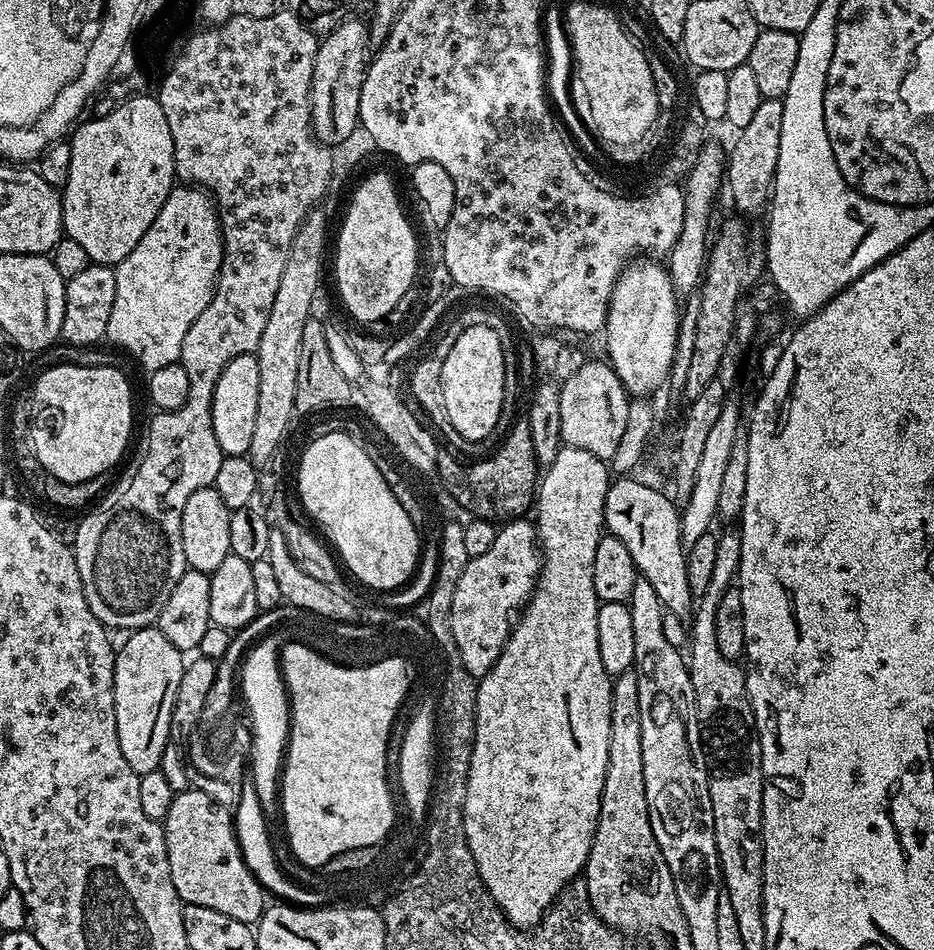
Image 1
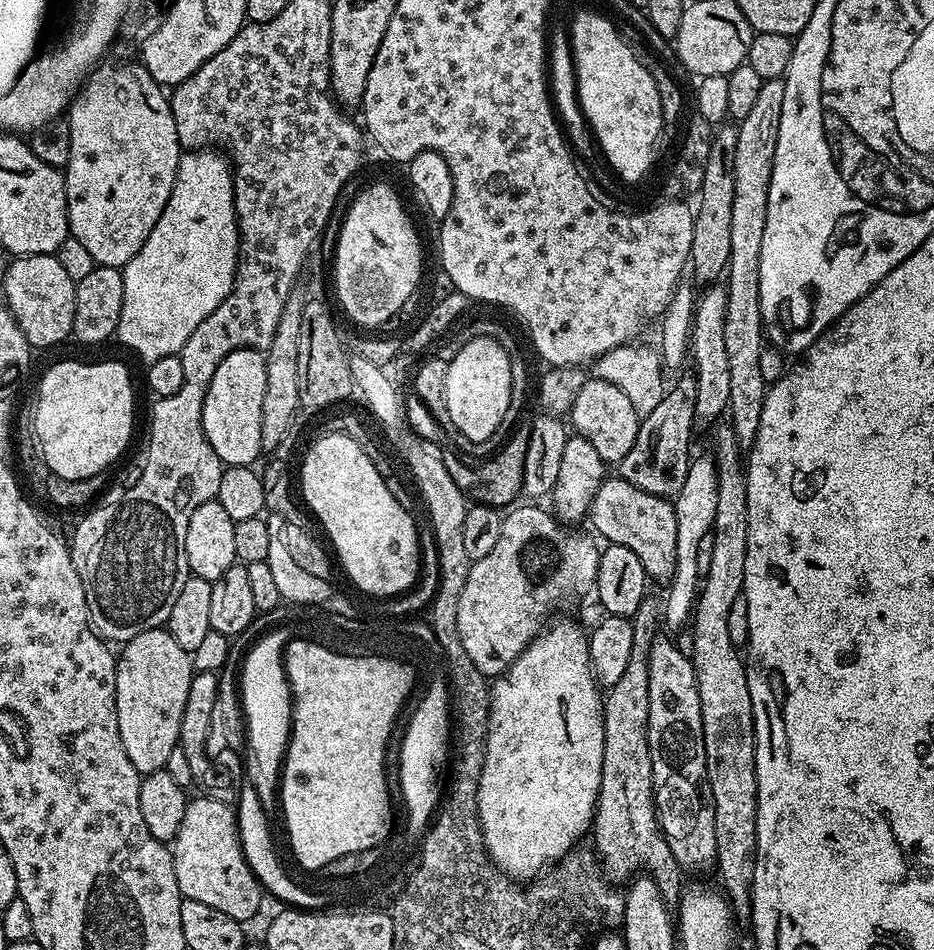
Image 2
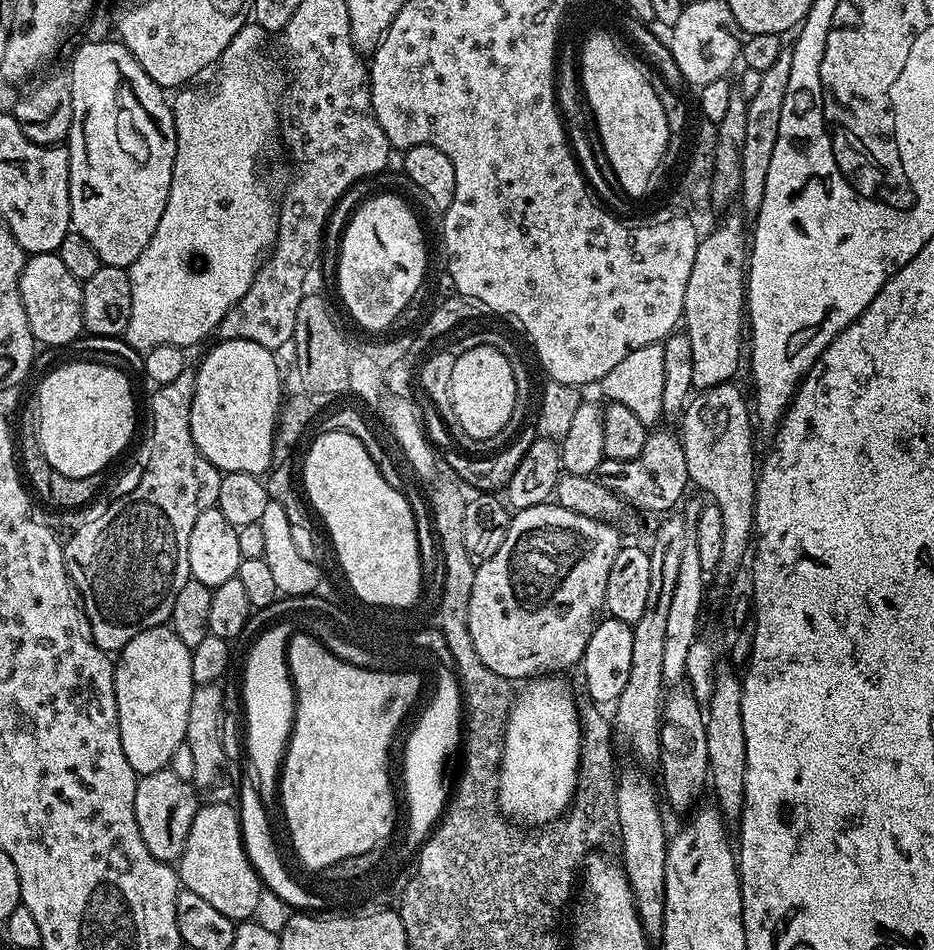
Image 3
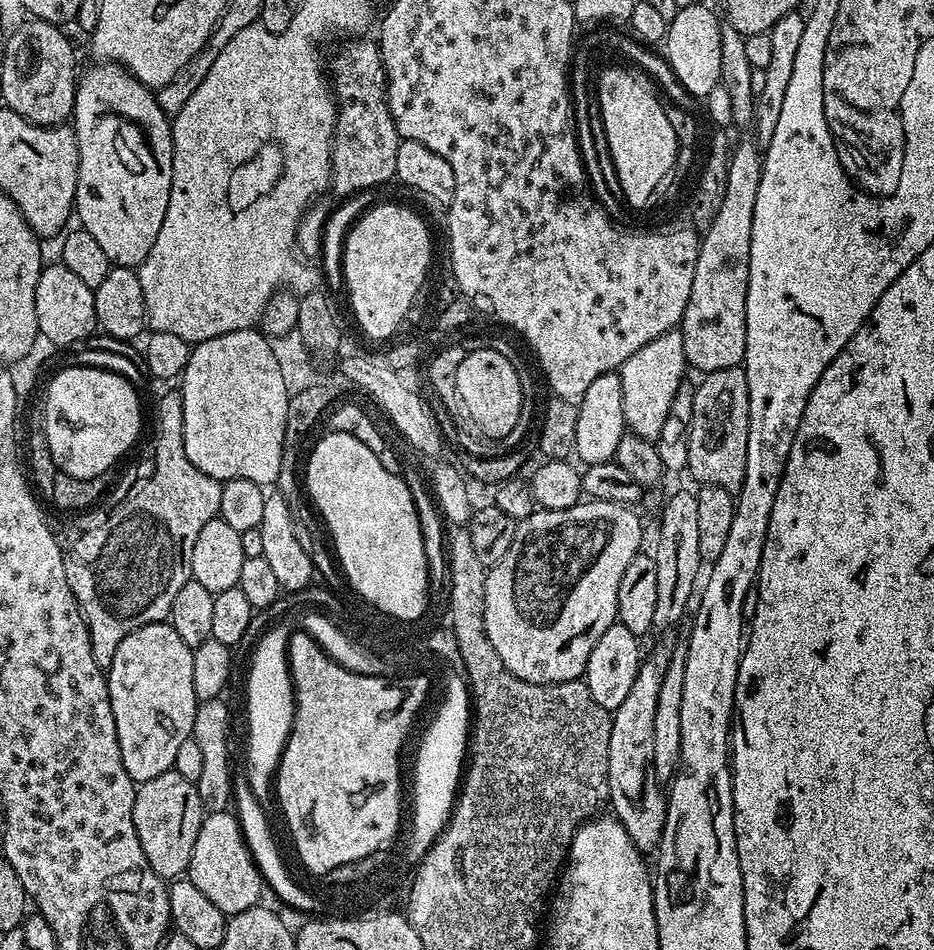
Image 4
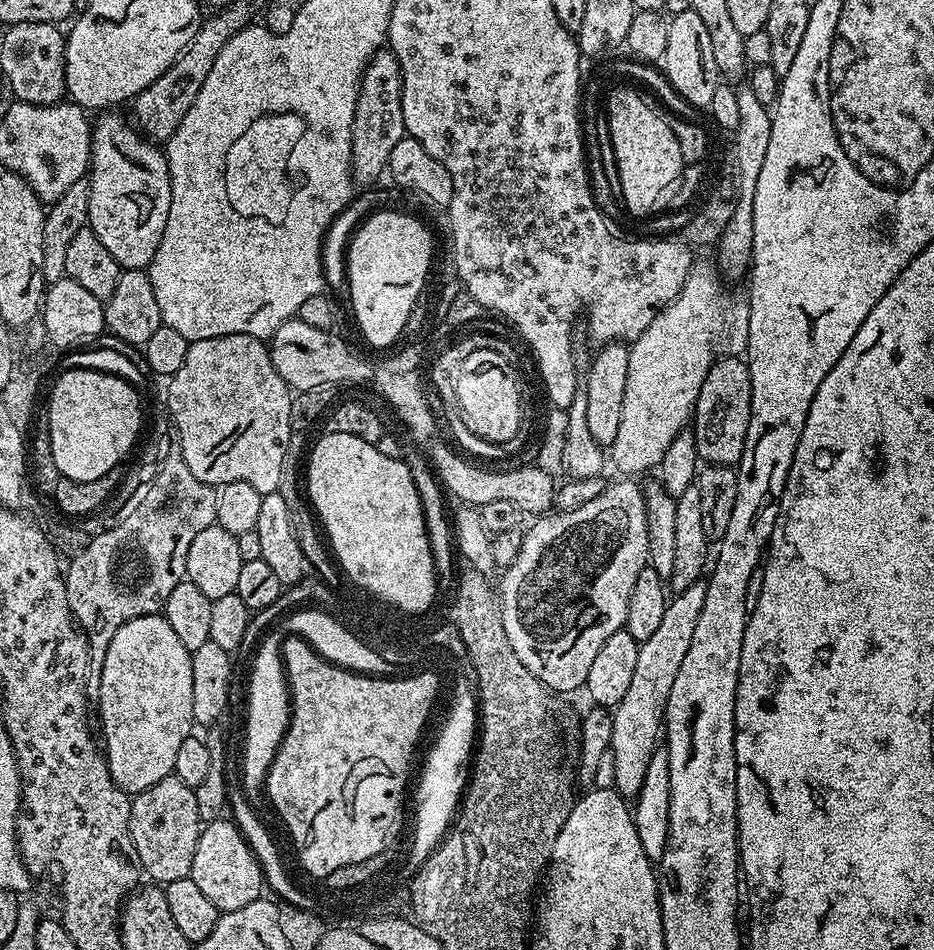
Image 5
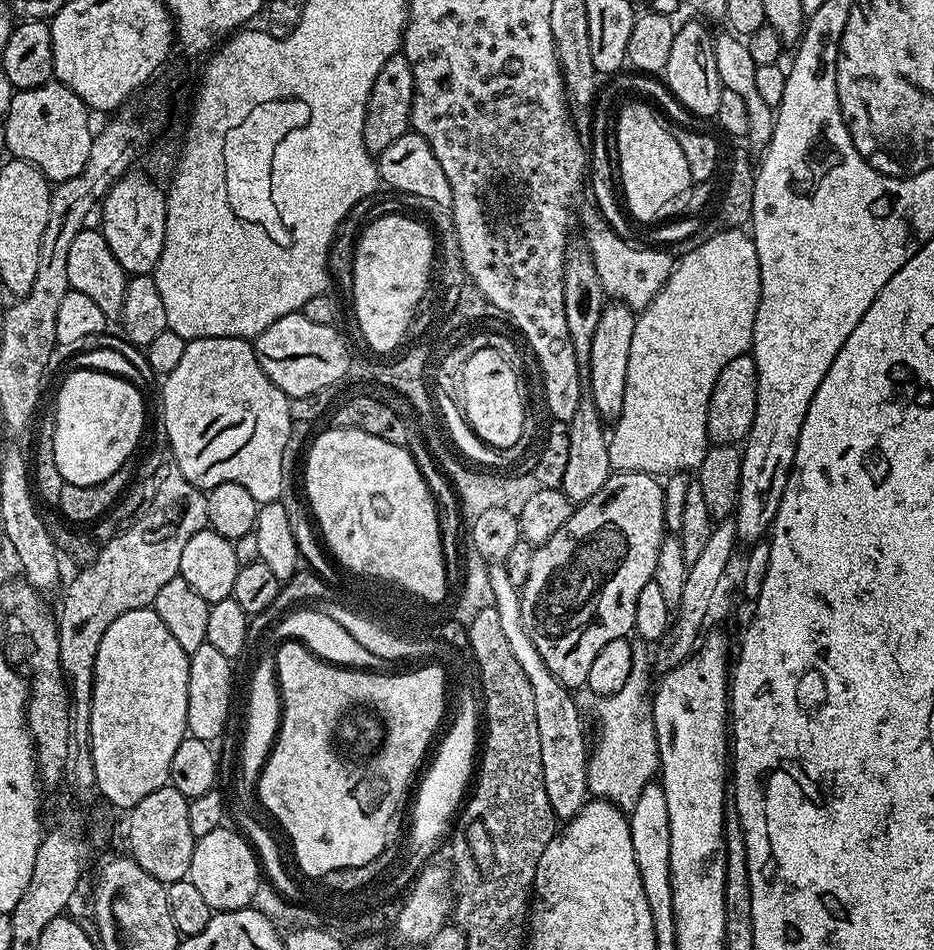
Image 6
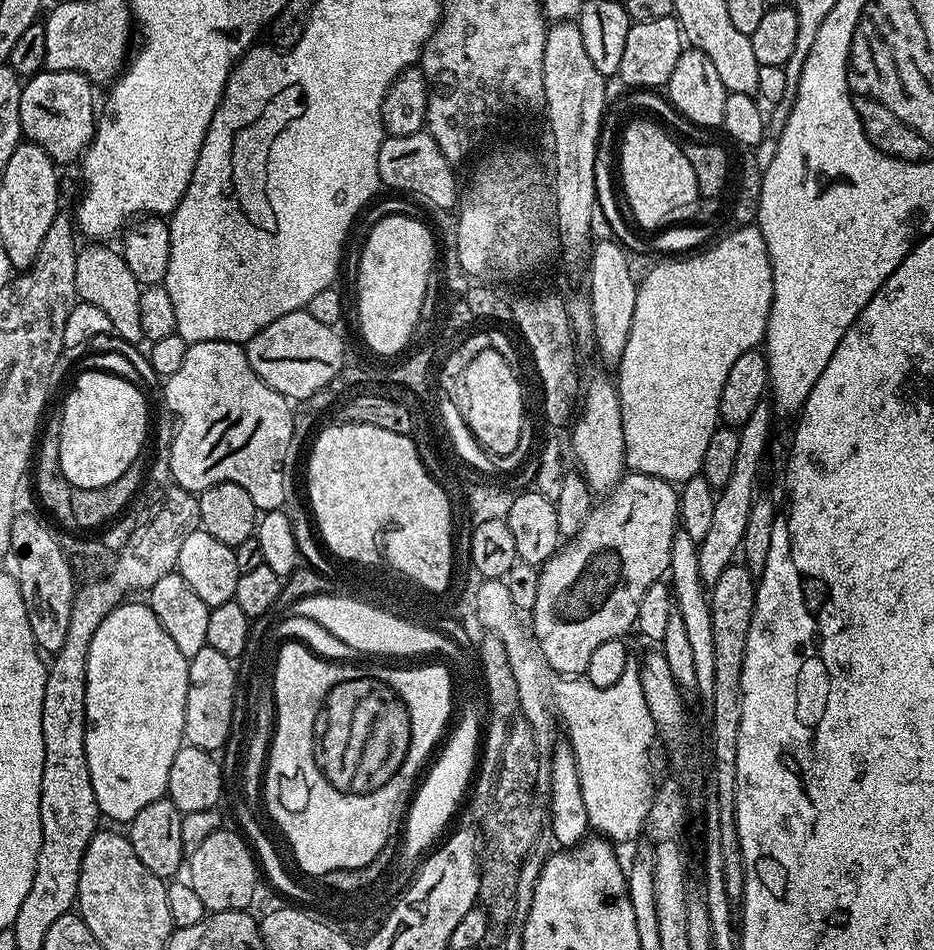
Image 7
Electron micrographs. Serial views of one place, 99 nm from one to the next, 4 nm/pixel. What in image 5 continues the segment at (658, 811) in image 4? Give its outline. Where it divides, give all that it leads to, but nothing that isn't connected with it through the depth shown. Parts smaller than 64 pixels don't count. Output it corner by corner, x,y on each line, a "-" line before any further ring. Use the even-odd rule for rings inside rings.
697,582
686,586
686,590
675,593
669,599
666,610
662,614
662,623
660,623
655,633
645,640
639,641
637,650
636,650
636,661
634,662
634,674
630,681
630,686
626,690
626,695
622,697
622,702
618,702
616,707
611,709
611,715
613,720
613,738
610,749
610,764
612,760
612,780
611,783
614,785
614,788
621,796
625,798
634,798
640,790
642,790
642,782
646,778
646,766
650,766
650,758
654,754
654,750
658,747
662,740
662,721
664,715
666,714
666,702
670,702
670,686
674,686
674,678
678,678
678,670
682,666
682,661
686,659
686,650
690,650
690,641
694,639
694,626
698,626
698,617
702,615
702,605
706,603
706,583

